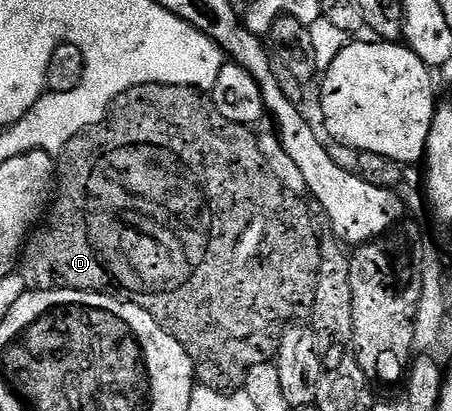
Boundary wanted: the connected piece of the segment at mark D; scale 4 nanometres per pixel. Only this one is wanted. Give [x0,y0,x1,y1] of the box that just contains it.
[18,85,321,393]

